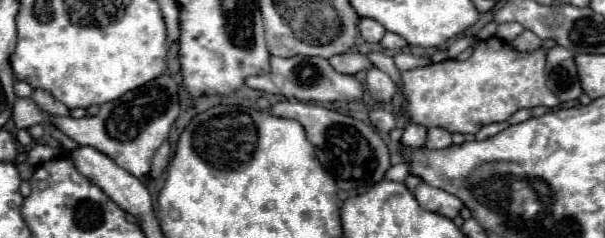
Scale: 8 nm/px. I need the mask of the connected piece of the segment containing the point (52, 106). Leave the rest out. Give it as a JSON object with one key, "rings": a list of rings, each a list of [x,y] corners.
{"rings":[[[33,90],[31,94],[33,102],[45,112],[45,114],[51,114],[51,116],[71,116],[69,108],[65,108],[59,100],[55,100],[51,94],[47,94],[45,90]]]}

